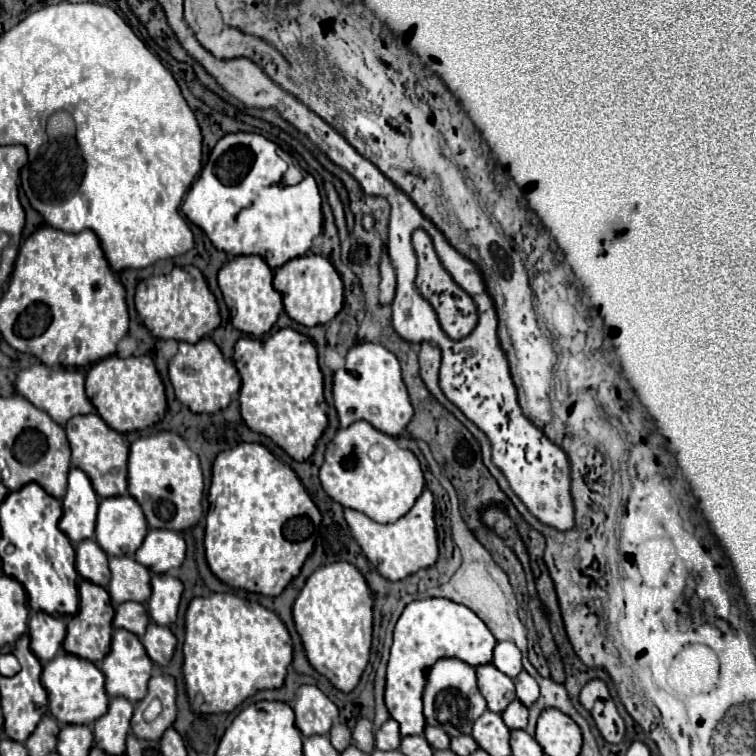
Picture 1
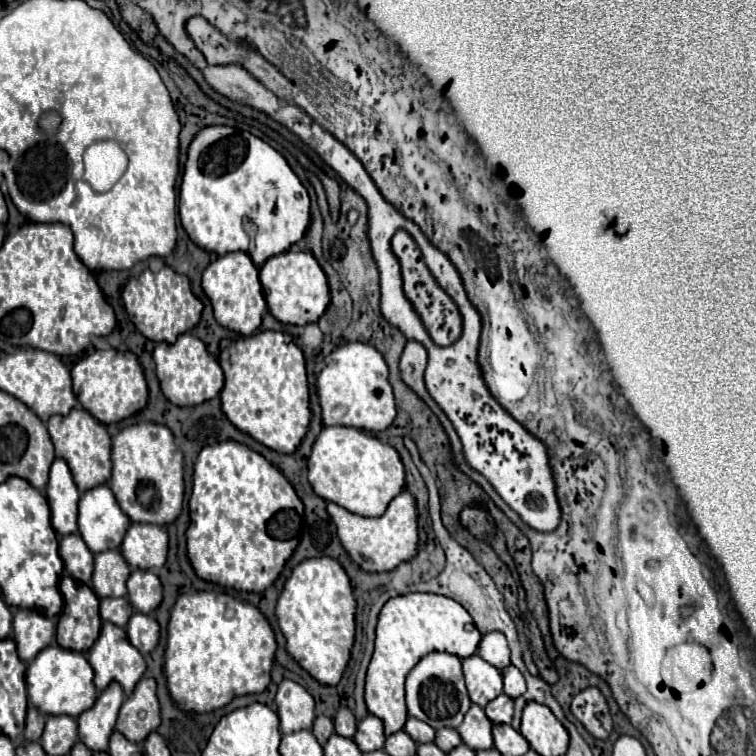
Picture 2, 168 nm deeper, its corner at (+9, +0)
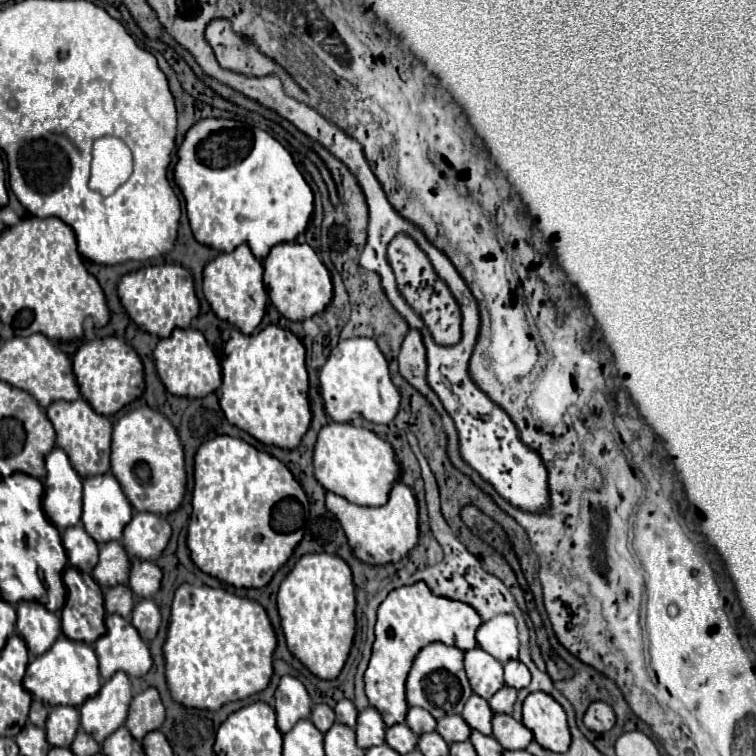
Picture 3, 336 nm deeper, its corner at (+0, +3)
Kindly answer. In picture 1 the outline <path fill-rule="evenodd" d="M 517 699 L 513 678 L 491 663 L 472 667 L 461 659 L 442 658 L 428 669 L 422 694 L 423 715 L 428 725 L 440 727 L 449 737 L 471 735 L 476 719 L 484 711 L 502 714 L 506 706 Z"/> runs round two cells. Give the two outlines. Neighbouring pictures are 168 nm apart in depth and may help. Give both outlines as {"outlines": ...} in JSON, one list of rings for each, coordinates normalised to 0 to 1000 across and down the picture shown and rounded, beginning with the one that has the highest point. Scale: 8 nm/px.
{"outlines":[[[[585,870],[566,885],[558,918],[560,946],[566,959],[582,962],[594,975],[623,972],[630,951],[644,940],[644,931],[631,906],[628,882],[610,872]]],[[[649,877],[628,884],[631,906],[644,931],[644,939],[664,944],[669,934],[684,925],[679,897]]]]}

